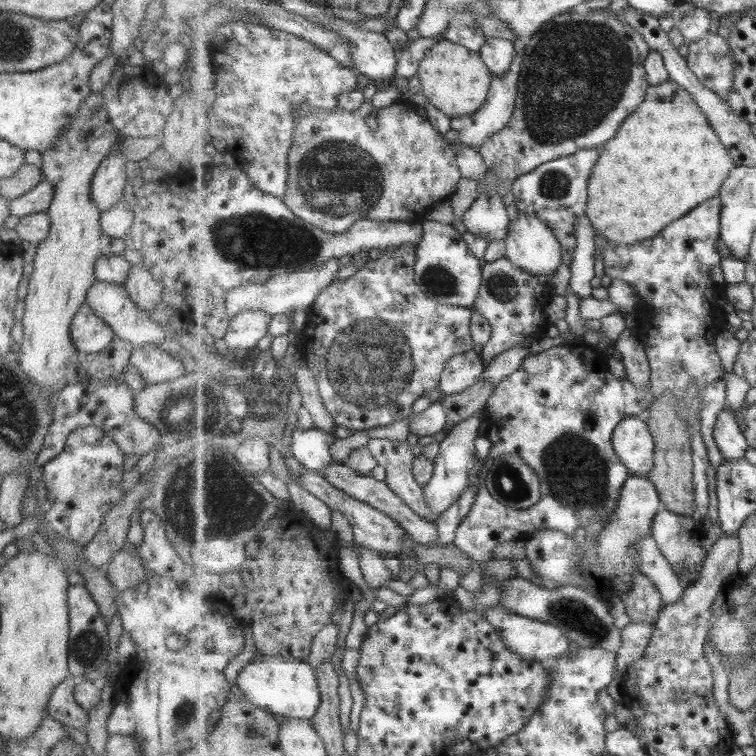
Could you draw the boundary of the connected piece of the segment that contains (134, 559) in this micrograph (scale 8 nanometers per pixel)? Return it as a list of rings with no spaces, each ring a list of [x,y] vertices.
[[[122,548],[111,555],[106,568],[103,569],[117,593],[129,589],[134,590],[139,583],[145,582],[147,576],[150,575],[143,569],[138,555],[131,556]]]

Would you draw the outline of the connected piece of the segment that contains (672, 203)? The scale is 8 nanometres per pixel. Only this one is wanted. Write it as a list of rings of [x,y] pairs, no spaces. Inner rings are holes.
[[[671,80],[650,85],[643,104],[625,119],[615,140],[596,149],[600,157],[590,176],[590,200],[586,215],[592,220],[594,229],[615,245],[631,246],[644,240],[649,241],[702,202],[719,197],[723,183],[736,167],[734,157],[714,131],[713,124],[698,101],[687,89]]]

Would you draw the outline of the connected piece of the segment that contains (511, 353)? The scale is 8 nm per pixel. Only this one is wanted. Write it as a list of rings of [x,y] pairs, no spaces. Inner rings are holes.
[[[517,346],[507,352],[502,352],[488,364],[482,378],[497,387],[501,382],[508,379],[511,374],[521,370],[524,360],[529,354],[530,347]]]

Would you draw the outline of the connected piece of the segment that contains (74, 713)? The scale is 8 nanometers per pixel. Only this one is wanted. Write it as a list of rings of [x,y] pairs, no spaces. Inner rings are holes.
[[[67,675],[51,690],[46,702],[46,715],[59,721],[65,726],[72,726],[81,730],[87,722],[86,711],[73,698],[76,679]]]

